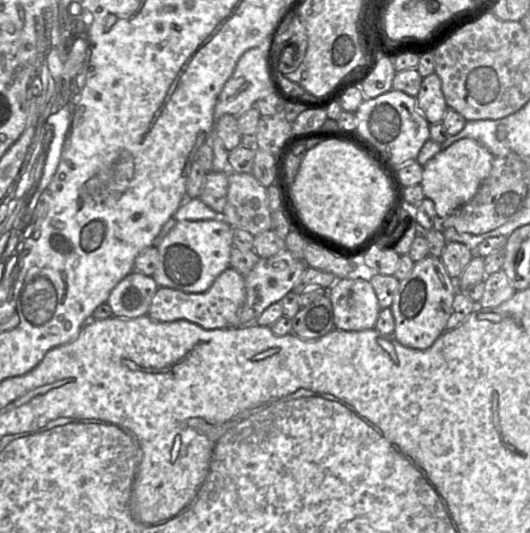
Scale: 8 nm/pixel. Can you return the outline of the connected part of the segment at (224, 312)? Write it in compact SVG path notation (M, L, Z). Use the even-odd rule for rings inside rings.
M229 267L215 279L209 289L202 293L186 293L177 289L158 287L147 315L159 322L186 320L204 329L239 327L240 309L244 301L244 277Z

